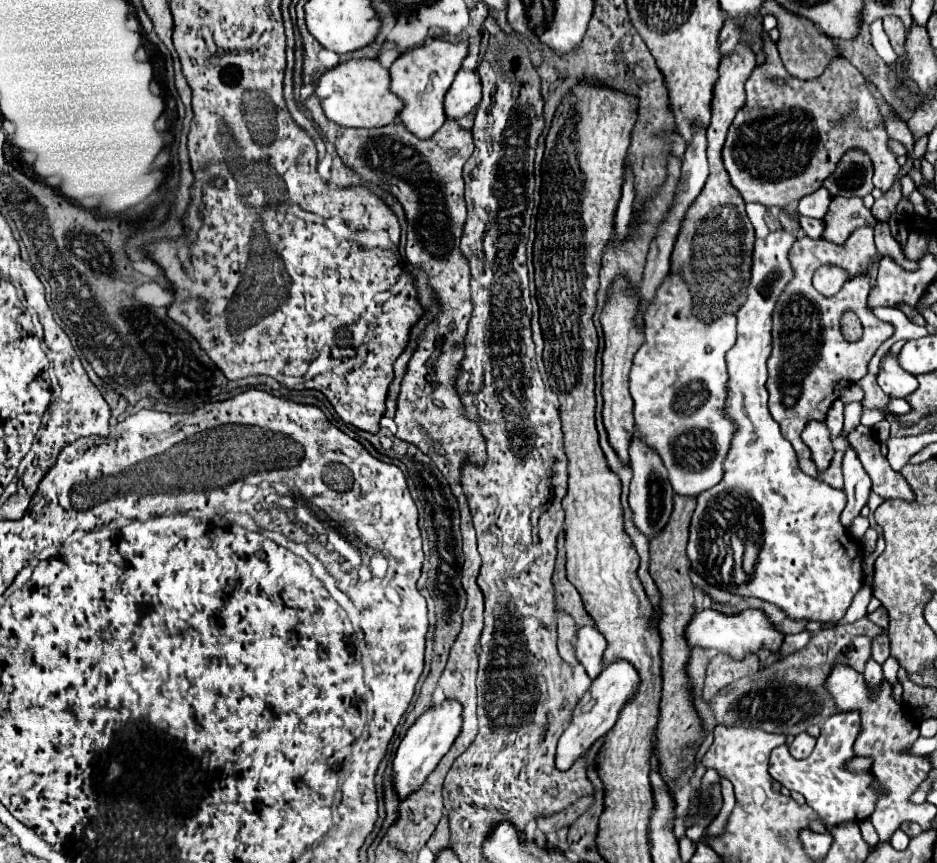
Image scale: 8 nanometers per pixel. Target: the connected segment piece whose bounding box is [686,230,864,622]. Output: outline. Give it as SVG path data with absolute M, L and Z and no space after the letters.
M786 230L770 232L766 238L754 242L752 278L746 288L748 298L736 312L738 340L726 354L730 374L728 416L732 416L738 430L732 440L730 454L724 460L722 482L708 492L698 494L696 498L686 556L690 560L690 570L698 572L700 578L714 588L738 594L742 598L760 598L772 602L780 606L788 618L794 620L838 622L864 584L862 552L856 558L848 558L844 546L838 540L838 534L844 534L844 526L838 518L844 510L846 494L824 484L822 480L806 476L798 468L794 448L780 434L780 426L772 420L766 404L768 392L764 384L768 378L766 362L772 352L772 312L786 284L794 278L794 270L788 260L788 252L794 242L796 236Z

